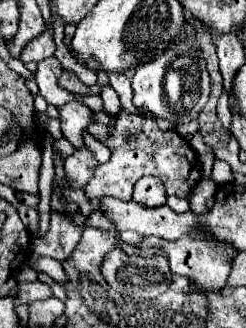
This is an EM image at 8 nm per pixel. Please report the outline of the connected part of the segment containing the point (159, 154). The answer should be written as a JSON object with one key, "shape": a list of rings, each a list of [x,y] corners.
{"shape":[[[119,111],[111,127],[103,123],[91,123],[87,127],[87,133],[91,133],[95,139],[105,143],[111,151],[111,159],[95,167],[95,175],[85,187],[87,197],[111,195],[119,199],[131,199],[135,183],[141,177],[153,175],[163,181],[167,195],[189,199],[191,187],[195,187],[201,179],[201,163],[197,153],[191,149],[191,145],[187,145],[187,141],[175,129],[167,129],[167,131],[159,129],[157,117],[147,119],[127,111]]]}

